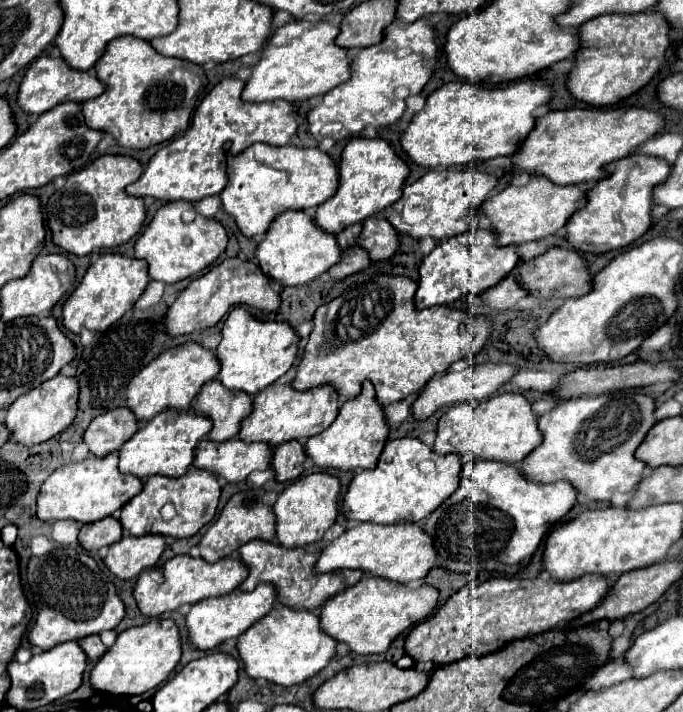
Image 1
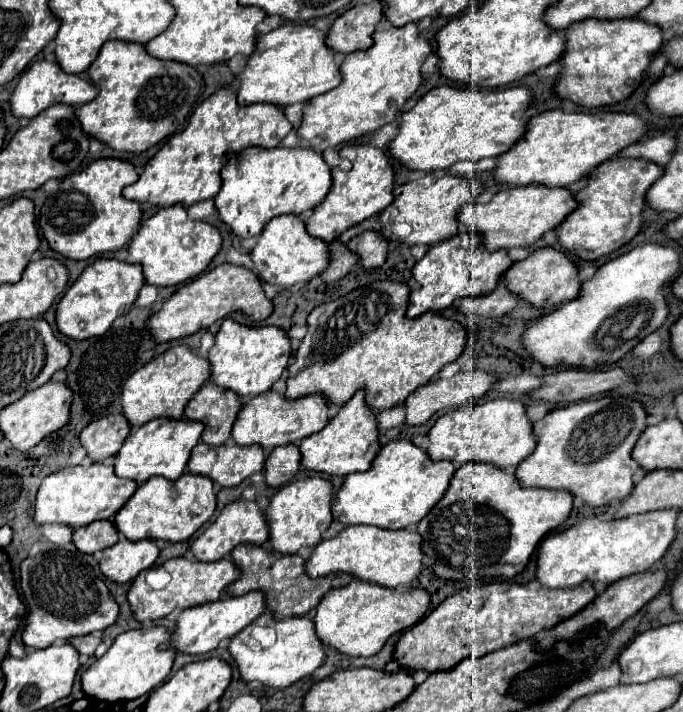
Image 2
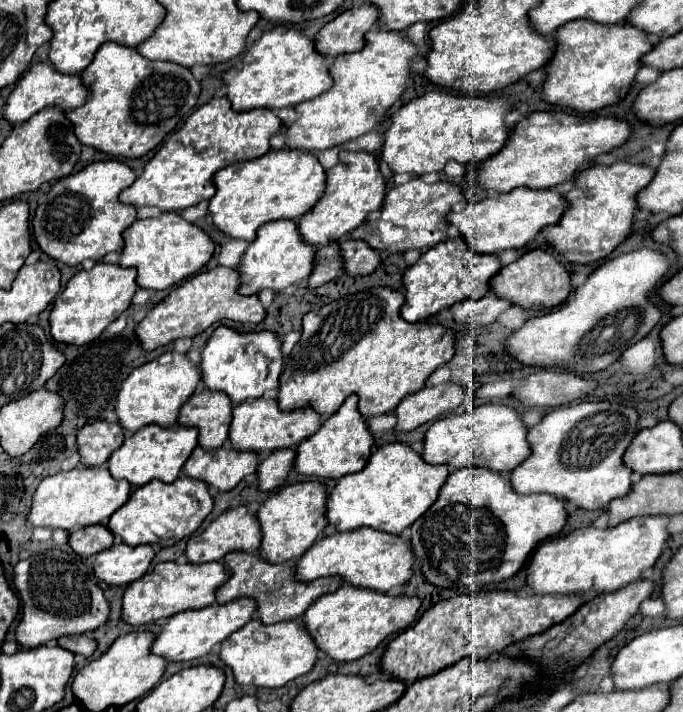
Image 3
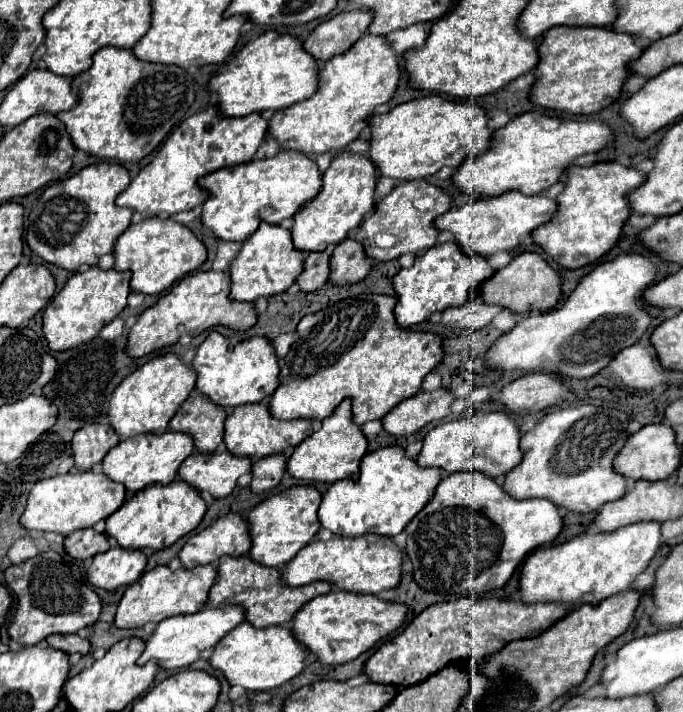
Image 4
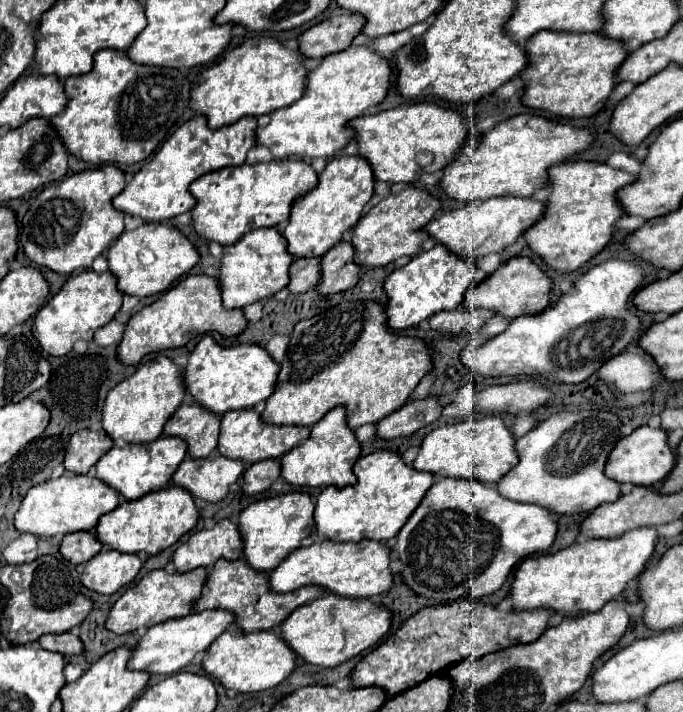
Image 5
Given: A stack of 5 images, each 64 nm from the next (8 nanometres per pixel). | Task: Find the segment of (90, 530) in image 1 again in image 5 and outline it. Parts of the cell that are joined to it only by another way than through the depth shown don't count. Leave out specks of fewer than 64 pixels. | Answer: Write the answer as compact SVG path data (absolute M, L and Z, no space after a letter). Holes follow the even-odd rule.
M74 532L66 534L60 544L60 554L64 560L72 564L88 562L92 556L96 556L102 550L102 544L98 544L98 538L94 532Z

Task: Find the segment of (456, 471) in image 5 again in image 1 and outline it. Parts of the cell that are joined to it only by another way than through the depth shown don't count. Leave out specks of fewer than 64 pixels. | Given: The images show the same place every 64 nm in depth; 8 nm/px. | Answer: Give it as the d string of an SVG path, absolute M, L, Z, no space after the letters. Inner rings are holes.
M498 394L480 404L462 402L448 408L438 420L432 450L436 454L458 454L462 456L463 464L475 458L516 464L522 462L540 442L542 434L538 430L538 416L532 412L530 402L522 394Z

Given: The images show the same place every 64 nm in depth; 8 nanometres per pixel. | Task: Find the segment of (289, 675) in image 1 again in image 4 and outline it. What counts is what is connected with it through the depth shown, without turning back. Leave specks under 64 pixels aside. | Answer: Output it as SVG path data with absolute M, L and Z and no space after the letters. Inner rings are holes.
M242 622L214 646L208 662L214 670L220 670L224 674L230 686L242 686L244 690L262 692L272 690L302 672L306 656L308 652L294 640L294 634L288 626L270 626L258 630Z

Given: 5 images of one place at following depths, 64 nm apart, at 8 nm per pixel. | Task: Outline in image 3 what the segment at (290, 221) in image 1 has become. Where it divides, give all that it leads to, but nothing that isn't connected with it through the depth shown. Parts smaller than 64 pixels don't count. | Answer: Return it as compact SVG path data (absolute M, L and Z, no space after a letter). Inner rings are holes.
M274 220L266 222L258 228L256 238L248 244L248 248L242 254L242 260L238 264L238 274L240 274L240 288L238 292L242 296L254 296L262 290L274 290L280 292L294 282L306 280L310 276L312 260L314 260L314 248L302 242L298 236L298 226L288 220Z

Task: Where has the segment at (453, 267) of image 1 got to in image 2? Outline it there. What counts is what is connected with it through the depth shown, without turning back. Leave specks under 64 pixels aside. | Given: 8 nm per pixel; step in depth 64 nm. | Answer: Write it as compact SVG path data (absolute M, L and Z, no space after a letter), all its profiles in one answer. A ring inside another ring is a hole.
M462 232L446 242L440 242L432 246L422 260L418 260L412 268L412 278L416 280L418 288L412 288L410 292L410 304L406 310L408 318L418 318L426 312L438 312L448 308L452 302L458 298L466 296L482 296L486 292L492 292L498 282L502 272L510 266L510 258L506 250L498 252L486 252L482 248L482 242L468 232Z

